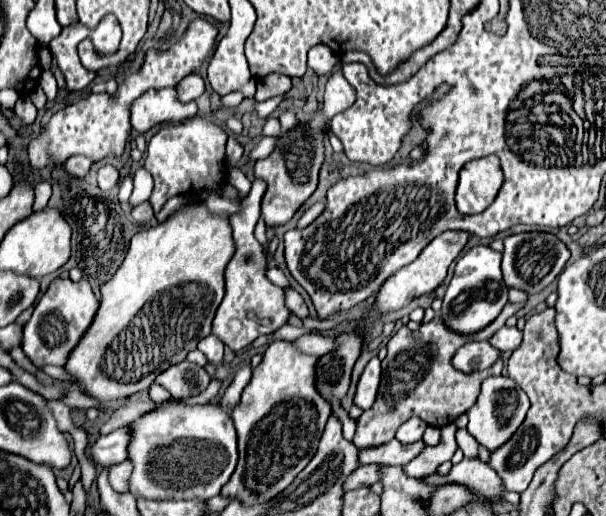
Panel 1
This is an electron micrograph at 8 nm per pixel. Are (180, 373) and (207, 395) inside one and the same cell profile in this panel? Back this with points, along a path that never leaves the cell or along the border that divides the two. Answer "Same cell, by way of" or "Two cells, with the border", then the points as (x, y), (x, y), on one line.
Two cells, with the border (179, 399), (189, 398), (201, 394), (201, 392), (208, 388), (210, 382), (212, 381), (212, 378)

